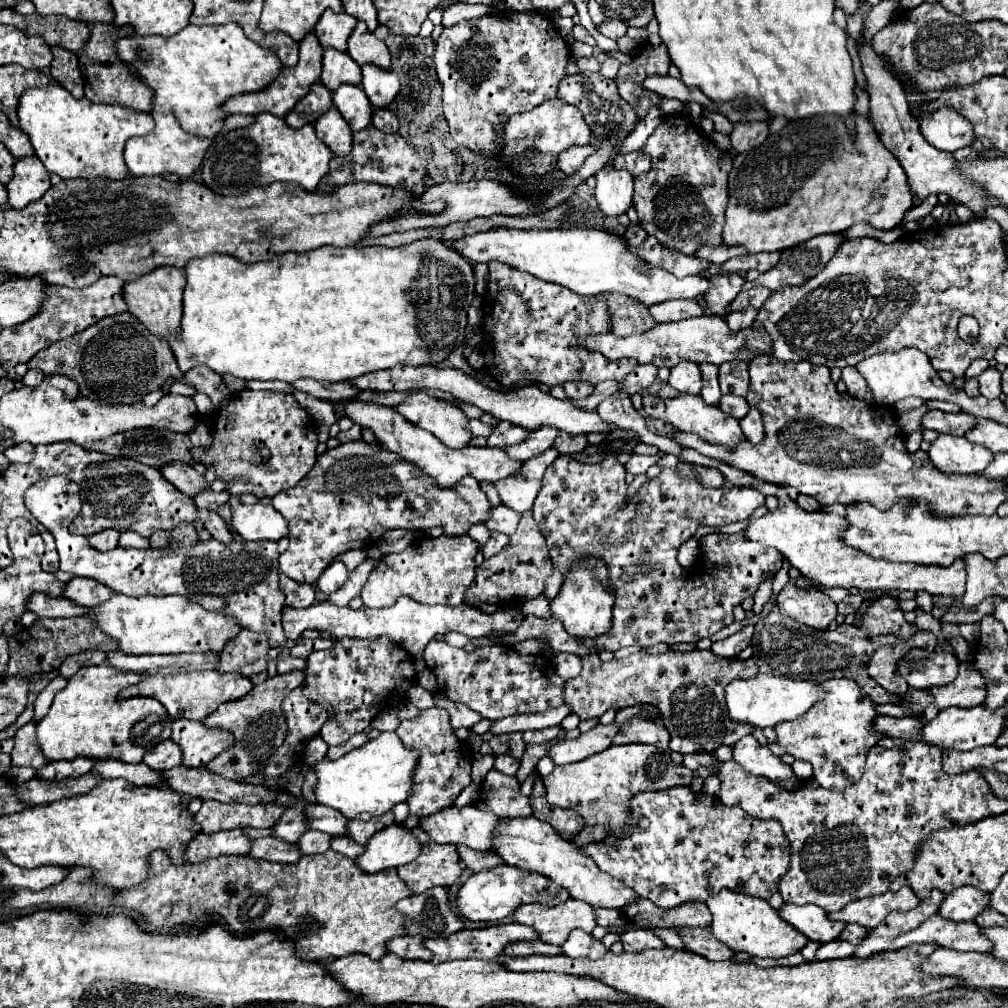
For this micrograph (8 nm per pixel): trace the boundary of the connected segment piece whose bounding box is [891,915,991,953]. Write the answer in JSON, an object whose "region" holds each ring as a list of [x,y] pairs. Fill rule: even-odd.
{"region":[[[937,915],[923,921],[917,929],[897,935],[891,941],[891,949],[901,949],[913,943],[937,943],[943,949],[977,953],[987,953],[991,947],[991,943],[981,935],[981,929],[975,921],[955,923],[949,919],[941,919]]]}

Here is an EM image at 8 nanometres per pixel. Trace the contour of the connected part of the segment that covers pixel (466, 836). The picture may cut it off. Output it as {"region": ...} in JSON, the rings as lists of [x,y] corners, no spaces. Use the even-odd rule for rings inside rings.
{"region":[[[451,805],[429,817],[419,817],[419,827],[435,843],[465,845],[477,851],[489,851],[497,821],[499,817],[485,813],[475,805]]]}

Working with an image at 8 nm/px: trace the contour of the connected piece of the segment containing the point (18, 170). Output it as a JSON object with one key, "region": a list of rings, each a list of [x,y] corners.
{"region":[[[37,155],[17,159],[13,167],[13,179],[7,185],[9,205],[13,209],[23,209],[27,203],[41,199],[49,187],[49,171],[37,159]]]}

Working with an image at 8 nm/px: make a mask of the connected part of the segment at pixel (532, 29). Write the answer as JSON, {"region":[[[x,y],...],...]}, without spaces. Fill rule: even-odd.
{"region":[[[543,13],[485,15],[445,27],[435,43],[435,71],[443,85],[443,113],[457,145],[491,155],[499,149],[495,129],[511,113],[529,111],[557,97],[559,81],[567,75],[569,43]]]}

